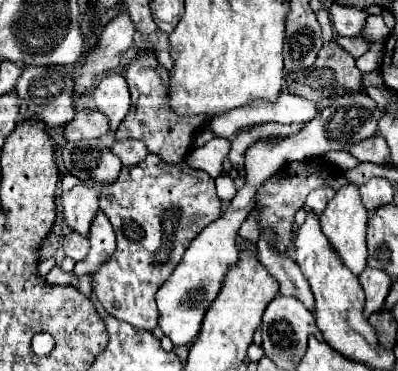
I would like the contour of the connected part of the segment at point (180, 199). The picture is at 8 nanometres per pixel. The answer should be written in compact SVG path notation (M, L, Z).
M147 155L139 165L123 167L119 179L101 189L101 211L109 217L115 229L117 249L107 265L91 273L93 291L109 315L127 321L137 329L153 331L157 327L157 289L181 261L189 243L221 215L221 199L217 197L215 181L205 171L189 167L185 161L181 161L179 165L163 165L159 157Z

